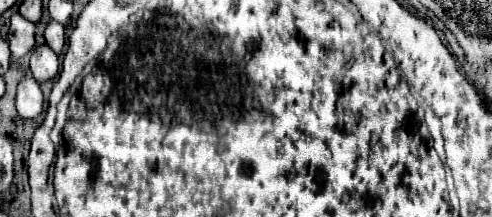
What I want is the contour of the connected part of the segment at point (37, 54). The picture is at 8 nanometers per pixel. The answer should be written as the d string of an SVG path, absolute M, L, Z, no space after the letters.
M40 45L32 51L30 69L38 83L50 81L58 75L58 55L48 45Z

